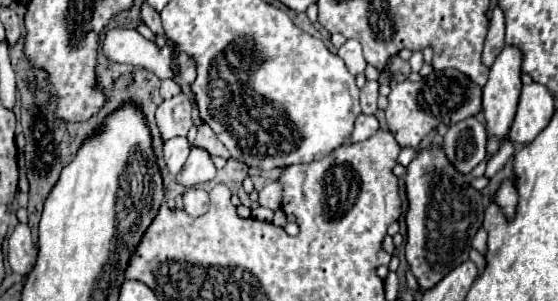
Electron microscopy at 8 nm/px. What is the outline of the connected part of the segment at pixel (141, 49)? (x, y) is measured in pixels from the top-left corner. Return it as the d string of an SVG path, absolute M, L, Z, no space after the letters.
M111 29L103 39L103 53L115 63L129 63L145 67L159 79L169 79L173 51L171 45L159 49L155 43L143 39L135 29Z

